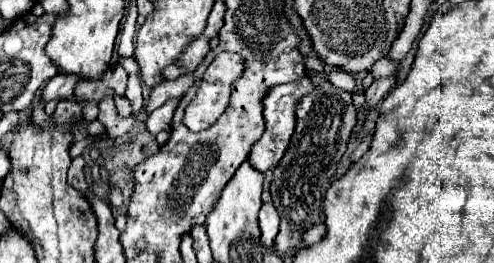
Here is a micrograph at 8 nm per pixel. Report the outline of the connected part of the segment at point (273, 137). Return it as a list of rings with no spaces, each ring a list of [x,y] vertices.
[[[300,79],[300,81],[294,81],[294,83],[286,83],[286,85],[276,85],[274,89],[270,89],[270,93],[266,95],[264,99],[264,119],[266,119],[266,131],[264,135],[260,137],[260,141],[256,141],[256,145],[252,147],[250,151],[250,157],[248,157],[248,163],[256,169],[256,171],[268,171],[272,169],[280,157],[286,153],[288,149],[288,143],[290,143],[290,137],[294,133],[294,105],[300,97],[304,97],[306,93],[312,91],[312,81],[310,79]]]

